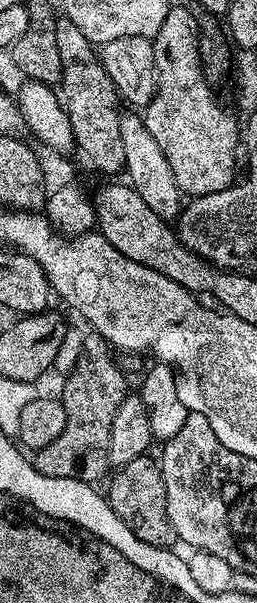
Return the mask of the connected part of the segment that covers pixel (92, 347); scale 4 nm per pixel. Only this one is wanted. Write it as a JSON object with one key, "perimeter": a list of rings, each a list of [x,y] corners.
{"perimeter":[[[97,333],[83,334],[78,364],[65,376],[63,383],[66,384],[60,392],[66,414],[64,430],[52,445],[44,445],[32,455],[33,465],[40,473],[48,477],[82,479],[94,485],[102,474],[105,476],[111,470],[108,440],[112,438],[112,421],[116,418],[116,409],[120,409],[120,401],[128,394],[126,375],[118,368],[113,354],[111,343],[105,337]]]}

